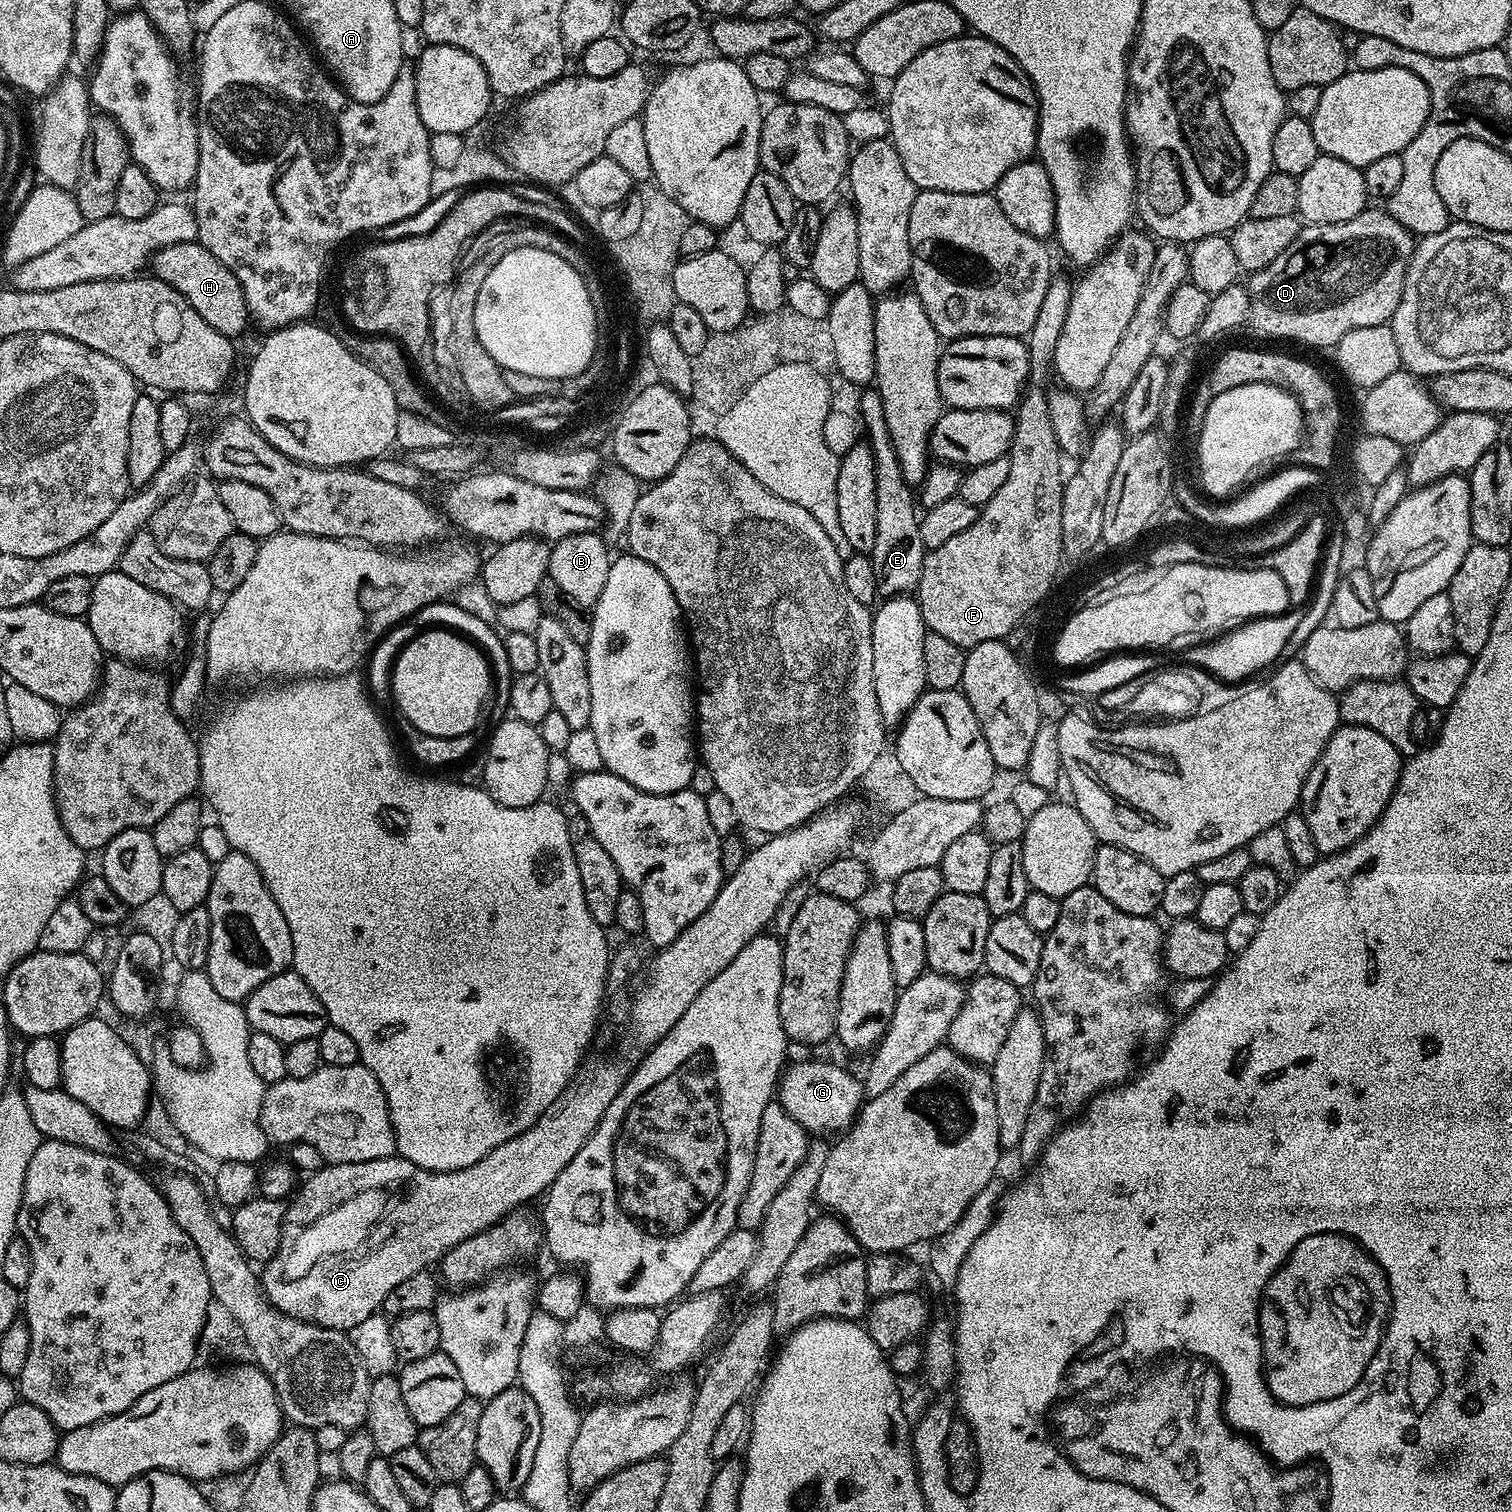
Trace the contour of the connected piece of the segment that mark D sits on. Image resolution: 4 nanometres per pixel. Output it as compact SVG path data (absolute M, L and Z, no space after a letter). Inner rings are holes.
M1368 206L1346 222L1308 224L1301 227L1298 238L1262 270L1247 277L1249 296L1248 320L1264 336L1277 336L1280 340L1297 340L1312 348L1331 349L1350 330L1362 326L1388 324L1402 298L1408 263L1417 241L1387 210Z

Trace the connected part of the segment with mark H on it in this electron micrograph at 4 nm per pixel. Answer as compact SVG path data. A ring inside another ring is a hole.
M182 242L174 246L166 246L158 250L150 261L151 275L157 276L162 282L174 286L214 330L218 330L223 336L237 338L244 332L244 327L250 324L248 303L244 297L242 286L238 278L210 250L206 250L199 242Z

